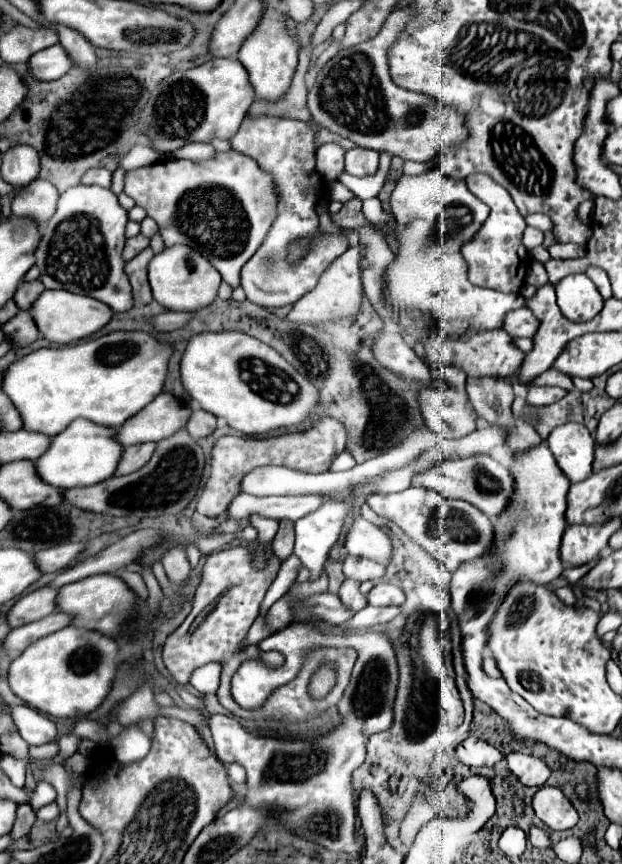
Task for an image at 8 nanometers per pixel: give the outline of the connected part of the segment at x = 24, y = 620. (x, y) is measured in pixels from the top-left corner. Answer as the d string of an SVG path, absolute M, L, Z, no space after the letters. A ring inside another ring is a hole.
M43 586L31 594L21 596L7 612L7 624L11 628L17 628L55 612L55 596L57 588L51 586Z

